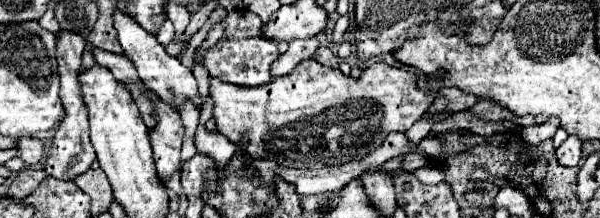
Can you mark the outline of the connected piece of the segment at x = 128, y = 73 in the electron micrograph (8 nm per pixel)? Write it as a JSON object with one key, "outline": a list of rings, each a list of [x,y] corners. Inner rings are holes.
{"outline":[[[86,43],[86,51],[90,51],[94,55],[96,65],[108,67],[118,81],[132,81],[132,83],[142,87],[142,83],[140,83],[140,79],[136,75],[136,69],[132,67],[132,63],[124,55],[110,55],[110,53],[94,47],[92,43]]]}

